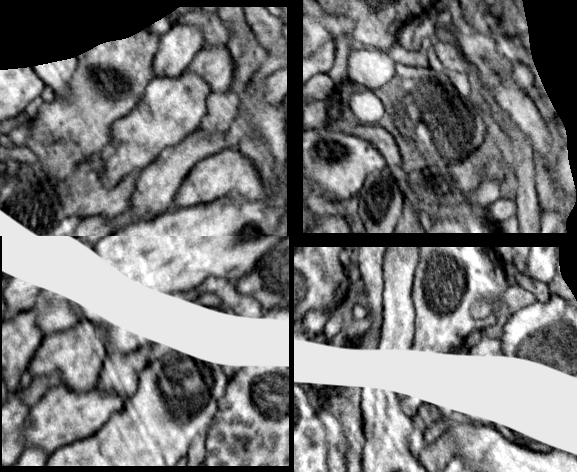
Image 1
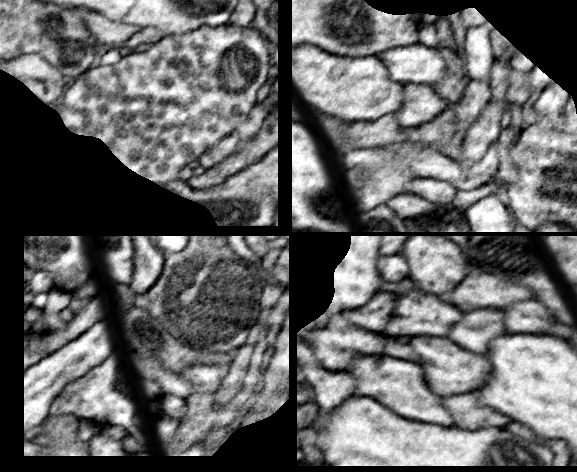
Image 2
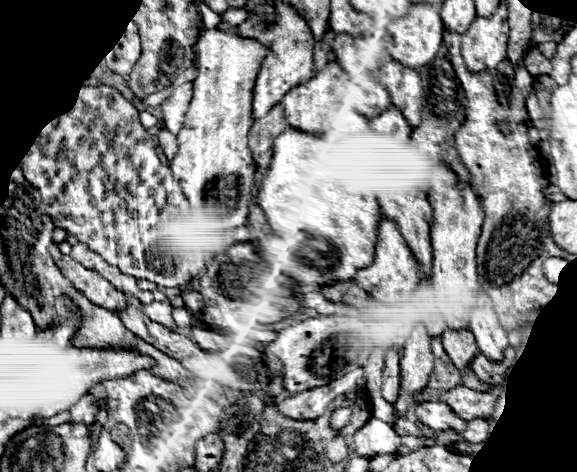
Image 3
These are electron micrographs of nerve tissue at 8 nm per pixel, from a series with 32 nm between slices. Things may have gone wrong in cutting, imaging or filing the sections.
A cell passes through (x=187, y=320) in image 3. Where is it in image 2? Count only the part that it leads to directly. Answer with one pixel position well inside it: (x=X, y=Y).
(x=59, y=302)

